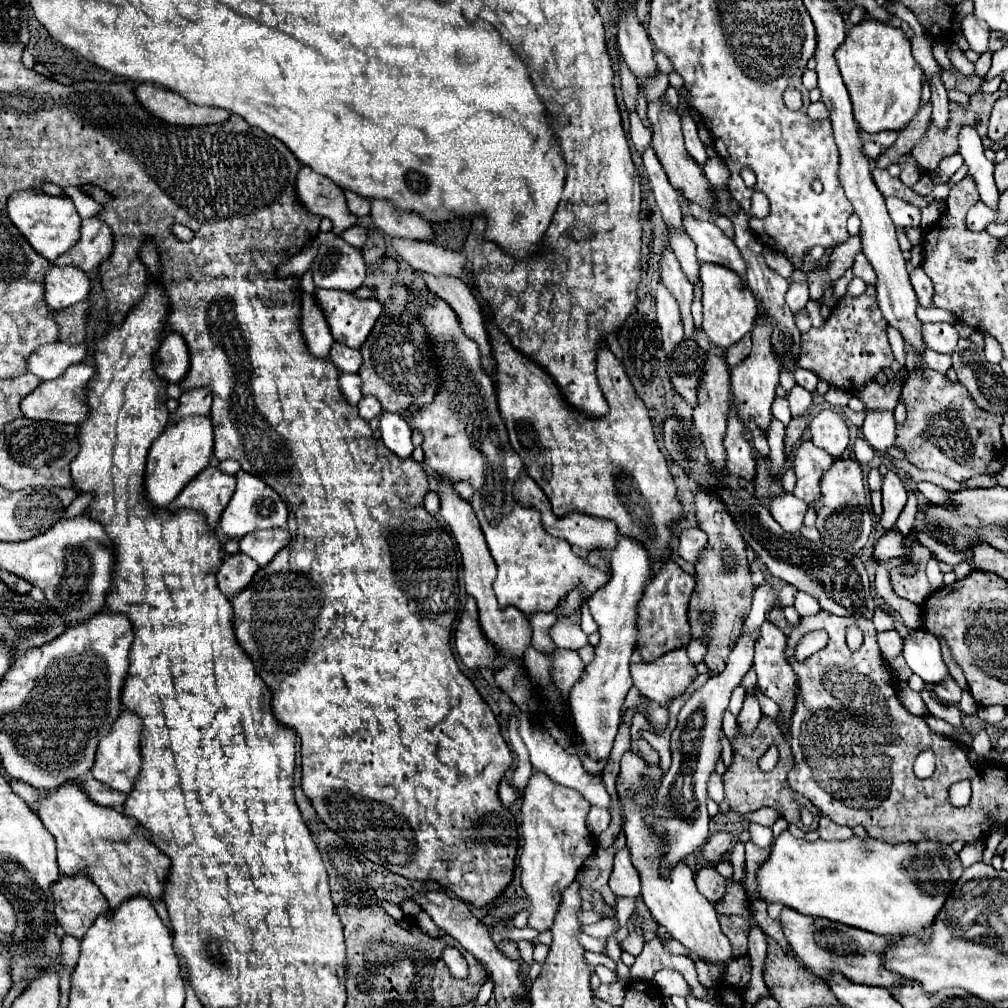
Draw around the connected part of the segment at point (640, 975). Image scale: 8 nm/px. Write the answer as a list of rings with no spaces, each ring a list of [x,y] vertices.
[[[658,938],[646,942],[642,954],[636,958],[634,966],[630,968],[630,976],[634,980],[652,980],[654,972],[658,972],[660,968],[678,968],[678,972],[686,978],[692,994],[700,1000],[706,998],[708,988],[698,982],[694,962],[686,956],[676,956],[676,954],[668,952]]]

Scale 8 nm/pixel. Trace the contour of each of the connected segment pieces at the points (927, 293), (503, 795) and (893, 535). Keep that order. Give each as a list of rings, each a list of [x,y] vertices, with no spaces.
[[[916,268],[912,274],[910,274],[910,284],[918,296],[918,302],[924,306],[924,308],[932,308],[932,282],[928,280],[928,276],[924,274],[922,268]]]
[[[502,780],[502,784],[500,784],[500,800],[504,802],[504,806],[512,806],[518,800],[516,788],[510,786],[506,780]]]
[[[892,530],[888,534],[884,534],[876,546],[874,546],[874,558],[876,562],[884,562],[890,558],[900,558],[904,556],[904,546],[906,546],[906,536],[900,534],[900,530]]]

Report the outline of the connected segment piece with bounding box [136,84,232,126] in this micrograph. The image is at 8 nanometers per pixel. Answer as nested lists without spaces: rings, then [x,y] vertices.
[[[138,84],[136,96],[144,108],[148,108],[156,118],[178,124],[178,126],[196,126],[196,124],[218,124],[230,118],[232,112],[212,106],[196,106],[184,100],[180,94],[156,86],[156,84]]]

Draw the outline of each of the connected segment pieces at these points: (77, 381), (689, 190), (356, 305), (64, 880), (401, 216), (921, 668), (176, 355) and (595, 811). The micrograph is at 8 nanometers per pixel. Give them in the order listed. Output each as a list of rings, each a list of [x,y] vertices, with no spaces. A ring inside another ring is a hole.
[[[80,362],[72,364],[62,376],[56,380],[40,382],[28,396],[22,398],[20,408],[26,418],[32,420],[50,420],[50,422],[62,422],[62,424],[76,424],[82,422],[88,416],[88,406],[86,406],[86,384],[94,376],[94,368]]]
[[[666,96],[662,100],[654,100],[652,104],[648,102],[648,120],[652,122],[652,148],[660,160],[660,164],[664,166],[670,184],[674,188],[678,188],[684,196],[688,196],[690,202],[696,202],[700,206],[712,208],[712,196],[708,196],[710,192],[710,184],[702,172],[702,168],[688,156],[688,152],[684,152],[684,142],[682,142],[682,124],[680,124],[680,116],[676,114],[676,110],[668,104]]]
[[[318,290],[318,304],[324,310],[334,340],[350,348],[360,348],[368,338],[382,306],[376,298],[356,298],[340,290]]]
[[[84,874],[74,878],[60,876],[60,880],[52,886],[52,898],[56,904],[54,914],[58,926],[76,938],[82,938],[94,920],[110,910],[102,892],[98,892]]]
[[[372,200],[372,214],[374,226],[390,238],[408,238],[418,242],[432,242],[434,232],[432,226],[422,220],[420,216],[412,216],[406,212],[396,212],[392,204],[384,200]]]
[[[924,628],[910,630],[904,636],[902,656],[908,668],[918,674],[926,684],[938,684],[948,674],[936,636]]]
[[[178,332],[166,334],[162,346],[154,354],[154,370],[168,382],[180,382],[190,370],[190,352]]]
[[[592,806],[588,812],[588,818],[586,818],[586,826],[592,832],[592,836],[598,836],[600,832],[604,832],[608,828],[608,824],[610,824],[610,814],[598,806]]]

